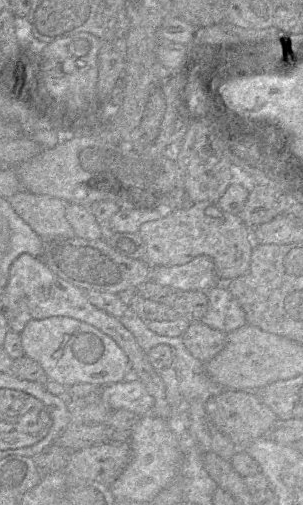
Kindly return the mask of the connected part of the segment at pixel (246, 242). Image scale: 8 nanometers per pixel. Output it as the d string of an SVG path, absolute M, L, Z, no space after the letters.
M199 202L171 211L162 218L144 222L138 233L145 244L144 260L151 266L181 265L199 255L208 255L223 282L229 282L250 269L254 246L252 229L239 215L222 210L216 203Z

